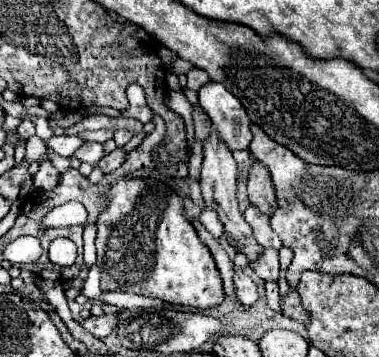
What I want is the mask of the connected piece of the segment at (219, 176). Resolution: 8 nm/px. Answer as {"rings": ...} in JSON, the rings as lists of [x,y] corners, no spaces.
{"rings":[[[211,130],[211,136],[207,138],[207,142],[205,142],[205,146],[203,146],[203,154],[205,154],[205,158],[203,158],[201,180],[199,180],[201,190],[203,190],[203,198],[205,198],[205,202],[207,202],[211,208],[217,210],[219,220],[221,220],[223,226],[225,226],[225,232],[237,240],[235,250],[247,254],[249,260],[255,260],[257,254],[261,252],[261,246],[253,240],[253,236],[251,236],[251,226],[243,220],[243,214],[241,214],[239,208],[237,208],[237,198],[235,198],[235,190],[237,190],[237,186],[235,186],[235,180],[237,180],[237,164],[235,164],[231,152],[225,148],[225,144],[217,138],[217,132],[215,132],[215,130]]]}

